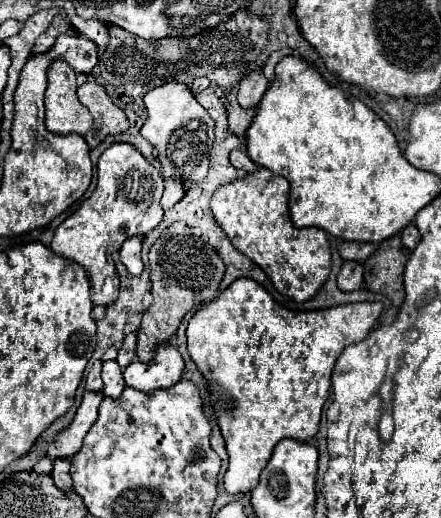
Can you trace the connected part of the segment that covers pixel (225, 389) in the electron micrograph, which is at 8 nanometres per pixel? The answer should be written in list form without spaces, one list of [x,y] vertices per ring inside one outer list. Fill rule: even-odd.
[[[236,279],[228,289],[224,289],[224,291],[220,293],[218,299],[214,299],[212,303],[208,303],[206,307],[202,307],[200,311],[194,313],[194,317],[190,319],[188,329],[186,329],[188,353],[190,353],[192,361],[196,363],[198,371],[202,373],[202,377],[204,377],[204,381],[206,381],[206,385],[208,385],[212,411],[214,411],[216,423],[218,423],[220,429],[222,429],[222,437],[224,437],[224,441],[226,441],[226,449],[228,449],[228,455],[230,455],[230,465],[228,465],[228,471],[226,471],[226,475],[224,475],[224,489],[226,489],[230,495],[248,493],[248,491],[252,491],[252,489],[258,485],[258,477],[260,477],[262,469],[266,467],[266,463],[270,461],[270,455],[272,455],[272,449],[276,447],[276,443],[280,443],[280,441],[286,439],[286,437],[298,439],[298,441],[308,441],[308,439],[312,439],[312,437],[318,433],[322,407],[324,407],[324,401],[328,399],[328,393],[330,393],[330,387],[332,387],[332,371],[334,371],[334,365],[336,365],[338,357],[342,355],[342,351],[344,351],[348,345],[358,343],[358,341],[362,341],[362,339],[368,335],[370,327],[378,321],[380,311],[382,311],[382,303],[350,303],[350,305],[338,305],[338,307],[330,307],[330,309],[294,313],[294,311],[284,309],[282,305],[278,305],[278,303],[272,299],[272,295],[270,295],[260,283],[256,283],[254,279]]]

